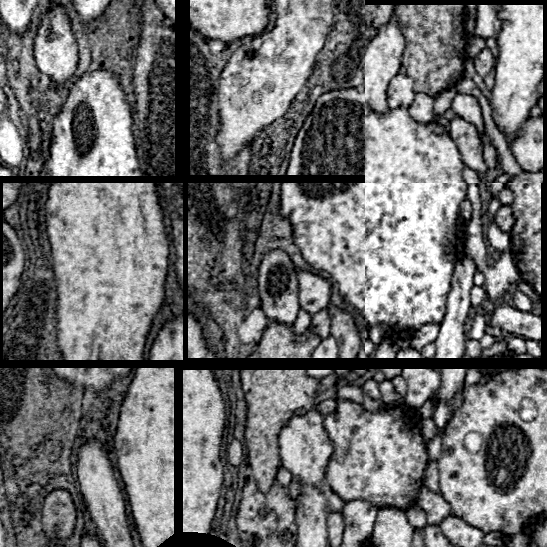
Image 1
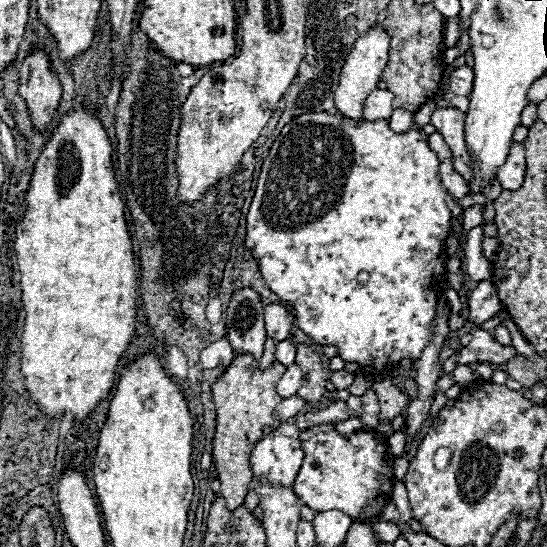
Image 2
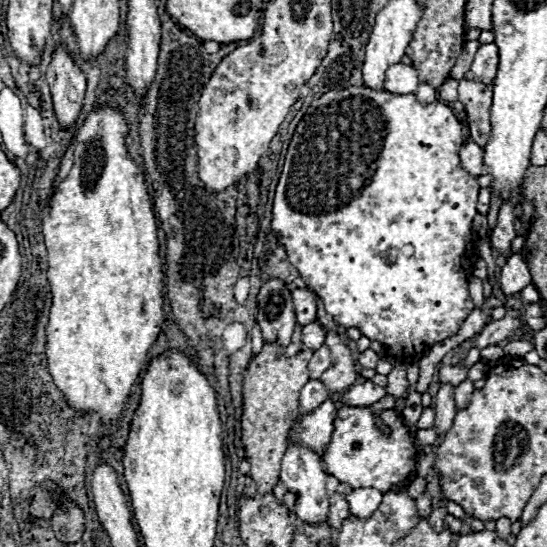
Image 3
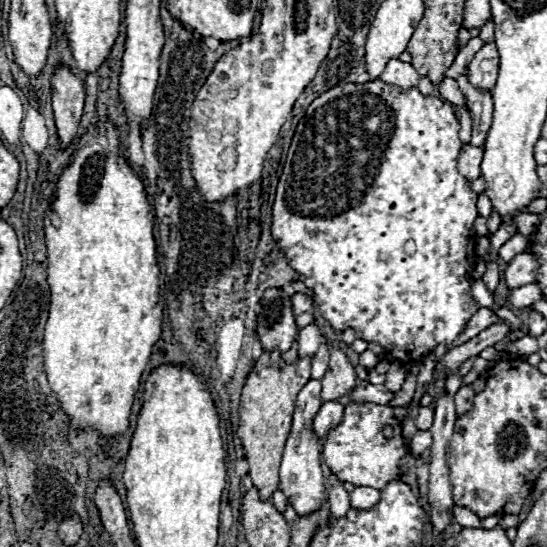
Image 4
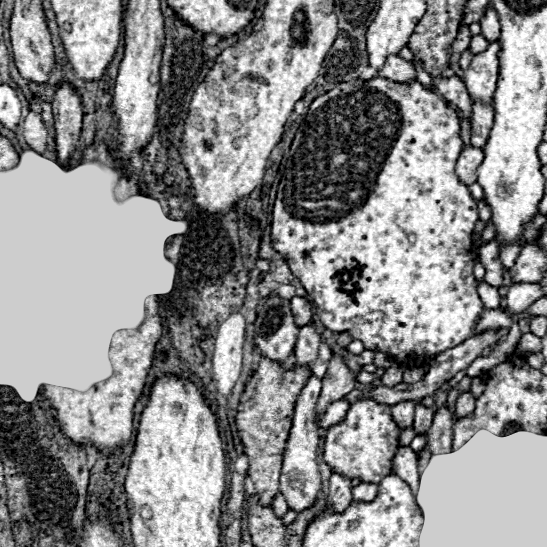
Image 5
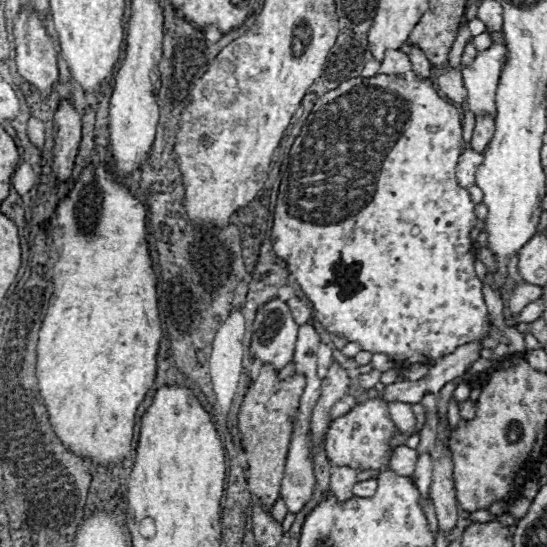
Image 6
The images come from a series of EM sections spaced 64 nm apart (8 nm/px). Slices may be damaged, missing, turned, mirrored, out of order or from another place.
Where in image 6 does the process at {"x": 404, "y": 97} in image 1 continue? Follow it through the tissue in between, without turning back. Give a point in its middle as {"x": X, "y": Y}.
{"x": 395, "y": 64}

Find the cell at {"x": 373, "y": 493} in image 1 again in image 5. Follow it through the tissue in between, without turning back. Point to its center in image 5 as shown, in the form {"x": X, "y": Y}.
{"x": 363, "y": 448}

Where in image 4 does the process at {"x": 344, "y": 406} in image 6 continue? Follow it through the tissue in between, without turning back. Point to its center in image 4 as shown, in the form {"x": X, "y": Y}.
{"x": 331, "y": 415}

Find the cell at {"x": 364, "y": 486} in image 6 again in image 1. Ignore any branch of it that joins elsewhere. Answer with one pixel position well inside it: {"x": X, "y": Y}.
{"x": 359, "y": 519}

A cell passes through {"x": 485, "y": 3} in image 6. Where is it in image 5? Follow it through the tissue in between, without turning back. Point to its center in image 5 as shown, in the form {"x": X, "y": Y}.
{"x": 491, "y": 28}

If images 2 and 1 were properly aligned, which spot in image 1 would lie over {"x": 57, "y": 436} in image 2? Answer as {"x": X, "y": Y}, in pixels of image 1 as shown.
{"x": 78, "y": 422}

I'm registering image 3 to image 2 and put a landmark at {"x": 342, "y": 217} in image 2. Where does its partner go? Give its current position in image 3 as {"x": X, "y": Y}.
{"x": 369, "y": 196}

